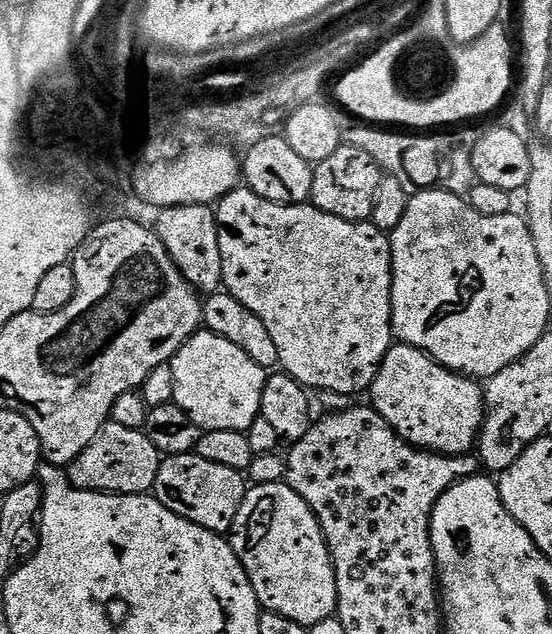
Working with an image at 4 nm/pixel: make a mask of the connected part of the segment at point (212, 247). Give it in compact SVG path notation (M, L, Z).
M188 204L187 206L167 206L159 209L158 239L164 244L172 264L188 280L188 284L199 295L217 294L223 289L222 261L220 260L220 236L218 235L218 216L210 206Z

